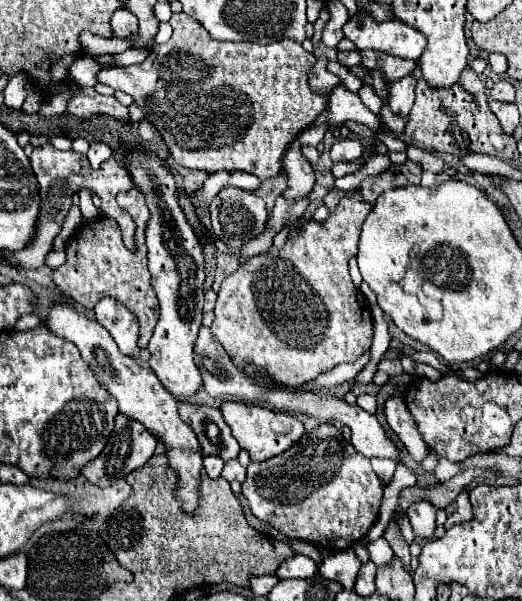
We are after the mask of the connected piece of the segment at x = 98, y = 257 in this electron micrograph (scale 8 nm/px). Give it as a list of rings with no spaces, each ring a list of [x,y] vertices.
[[[136,187],[128,193],[118,193],[118,205],[128,209],[136,223],[136,249],[134,251],[126,249],[120,227],[114,219],[98,217],[88,225],[80,227],[76,235],[70,239],[66,247],[66,263],[52,273],[52,279],[66,295],[70,295],[76,303],[84,305],[86,309],[92,309],[96,301],[102,297],[114,297],[120,303],[124,303],[140,321],[138,347],[144,349],[158,323],[158,299],[154,295],[154,289],[150,287],[150,273],[146,267],[146,245],[144,245],[148,207],[142,199],[142,193]]]

